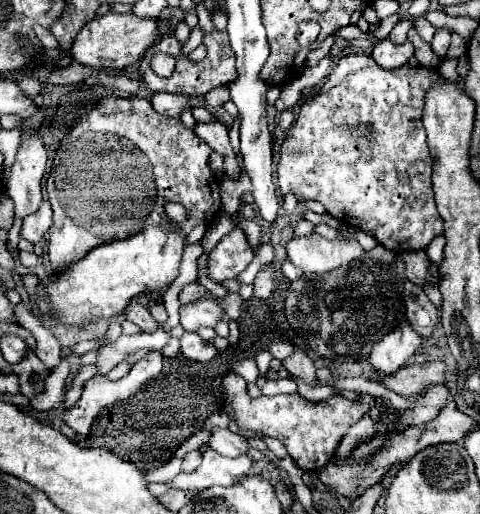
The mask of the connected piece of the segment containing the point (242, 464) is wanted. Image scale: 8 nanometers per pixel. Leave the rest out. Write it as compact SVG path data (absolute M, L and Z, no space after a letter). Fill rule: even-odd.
M208 448L204 452L202 464L194 472L190 474L180 472L178 476L174 476L174 480L168 480L166 484L176 490L194 490L194 492L200 492L212 486L232 486L236 484L236 480L248 474L250 466L252 466L252 460L248 456L226 458L214 452L212 448Z

